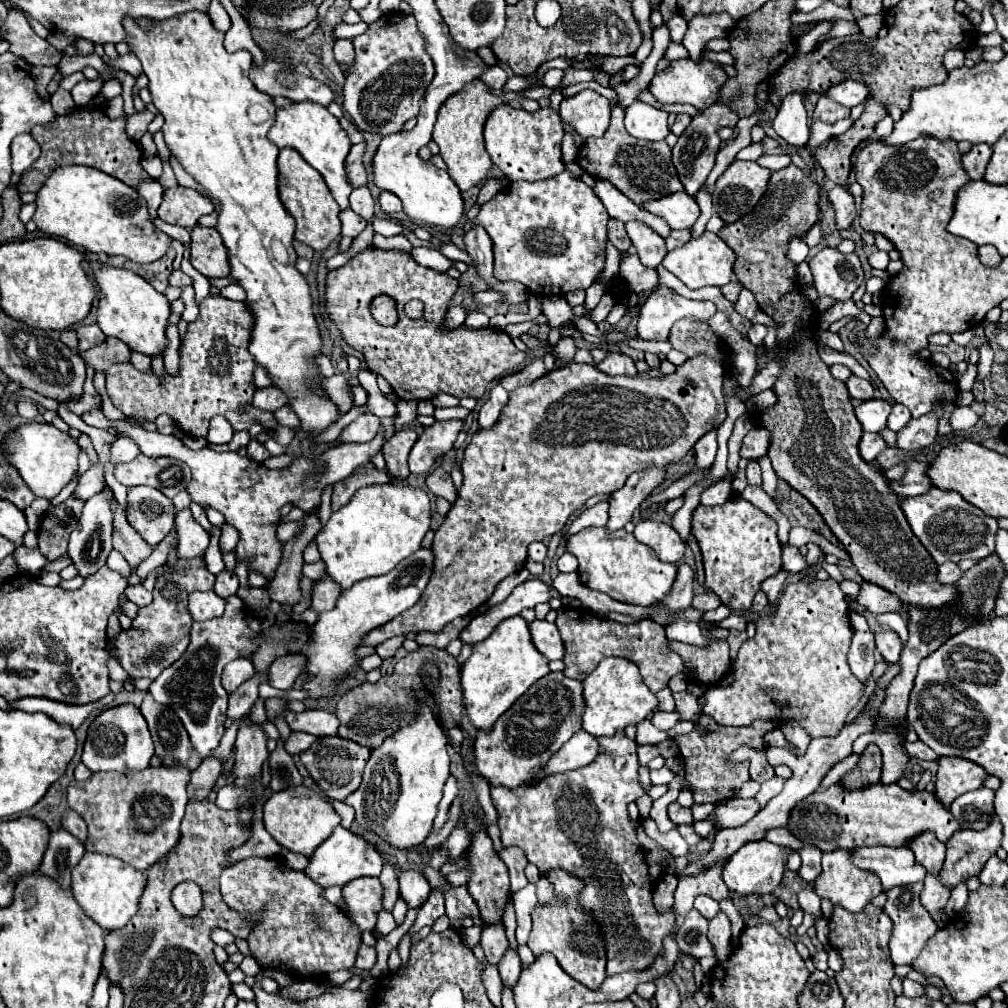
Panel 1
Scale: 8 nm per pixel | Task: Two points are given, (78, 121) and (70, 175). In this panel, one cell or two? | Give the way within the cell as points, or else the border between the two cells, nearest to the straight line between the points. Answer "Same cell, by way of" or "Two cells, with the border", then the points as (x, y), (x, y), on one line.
Two cells, with the border (37, 193), (56, 168), (72, 164), (98, 168), (99, 171), (115, 176), (124, 184), (137, 189)

